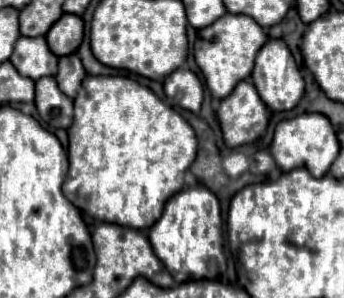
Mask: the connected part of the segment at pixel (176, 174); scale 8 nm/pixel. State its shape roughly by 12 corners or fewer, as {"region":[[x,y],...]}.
{"region":[[85,77],[63,193],[139,231],[183,189],[191,125],[129,77]]}

